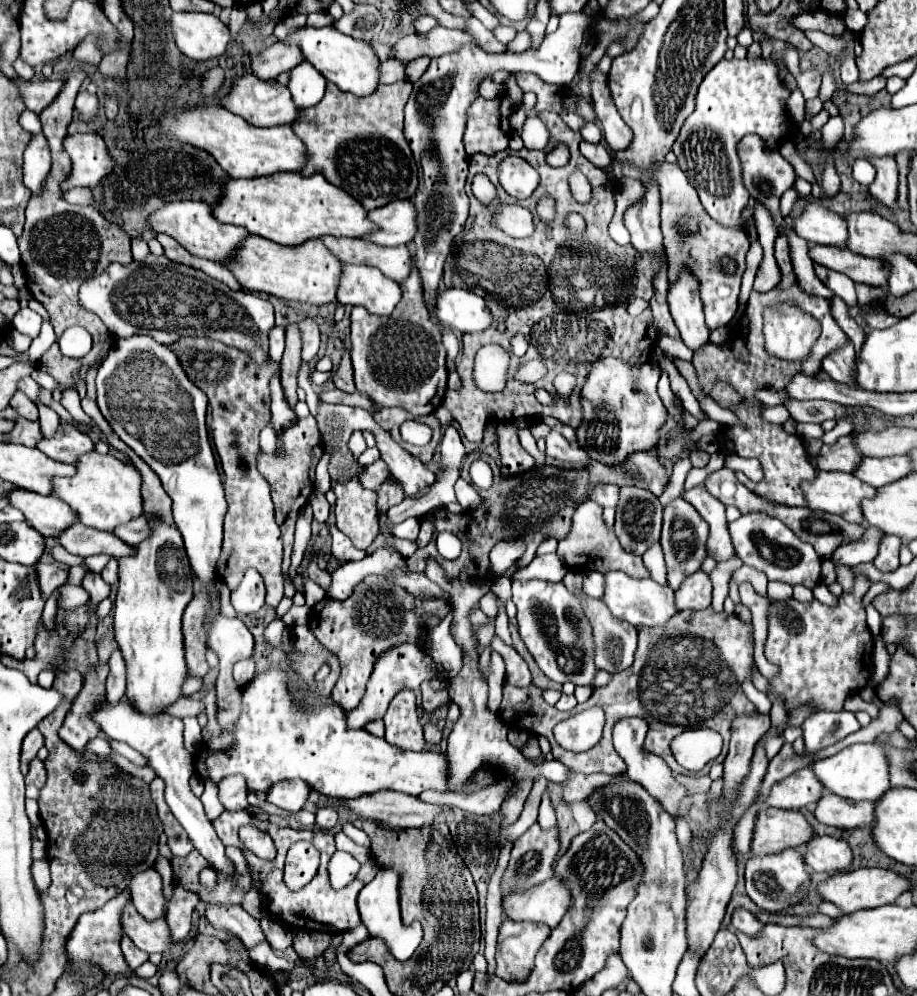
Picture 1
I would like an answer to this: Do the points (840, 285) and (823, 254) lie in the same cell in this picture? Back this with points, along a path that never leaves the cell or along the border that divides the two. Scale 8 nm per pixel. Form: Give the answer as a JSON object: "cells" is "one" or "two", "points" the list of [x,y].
{"cells":"two","points":[[814,262],[823,265],[828,270],[836,271],[838,274],[843,273],[843,275],[846,275],[856,283]]}

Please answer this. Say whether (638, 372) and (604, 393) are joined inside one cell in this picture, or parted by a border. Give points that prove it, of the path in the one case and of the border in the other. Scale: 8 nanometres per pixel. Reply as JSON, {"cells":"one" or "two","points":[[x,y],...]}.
{"cells":"one","points":[[621,382]]}

